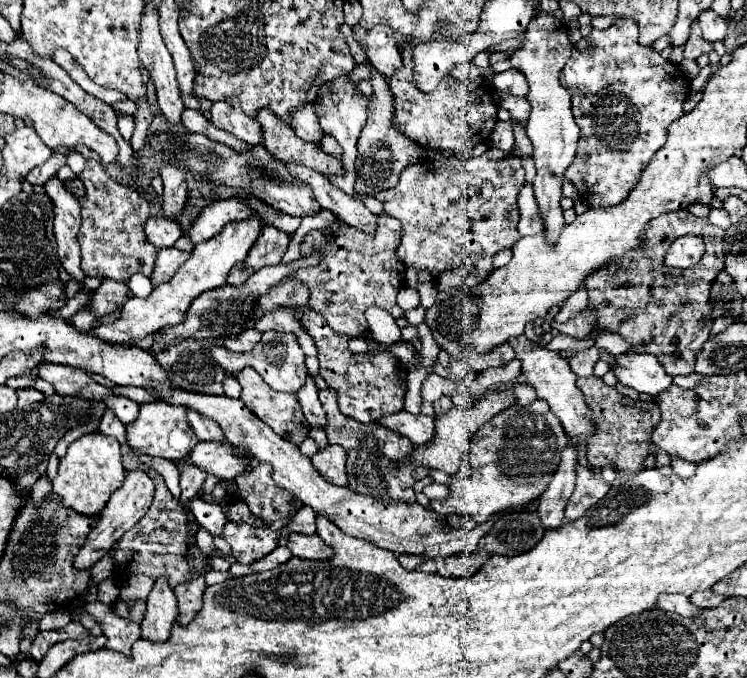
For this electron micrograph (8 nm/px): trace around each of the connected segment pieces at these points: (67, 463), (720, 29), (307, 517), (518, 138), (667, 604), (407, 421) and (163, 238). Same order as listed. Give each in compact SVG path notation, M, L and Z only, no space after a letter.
M91 432L77 438L69 446L65 458L59 460L59 472L53 478L53 492L61 496L65 506L73 508L79 514L93 516L99 514L101 508L105 508L111 492L121 488L123 478L125 468L121 464L119 442L101 432Z
M711 8L701 12L699 24L701 24L701 30L703 30L703 38L705 38L705 40L715 42L715 40L723 40L723 38L725 38L727 20L721 18L719 14L715 14Z
M303 506L295 516L293 522L280 531L280 536L289 532L301 532L301 534L315 534L315 512L309 506Z
M515 126L515 148L517 148L521 154L525 154L525 156L531 156L531 154L533 154L531 140L527 138L523 126Z
M669 594L669 596L661 596L661 600L657 602L657 608L667 610L667 612L675 612L679 616L687 616L687 618L695 618L703 612L703 608L695 606L689 596L683 594Z
M401 410L393 416L383 416L379 424L407 436L417 446L423 446L435 438L435 418L425 414L411 414L407 410Z
M157 216L157 218L149 218L145 224L145 236L155 248L173 246L181 238L181 234L183 234L183 230L181 230L179 222L171 220L171 218Z

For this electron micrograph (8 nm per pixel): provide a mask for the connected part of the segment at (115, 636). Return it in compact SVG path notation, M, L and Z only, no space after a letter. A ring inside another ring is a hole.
M89 602L85 604L85 610L95 618L95 624L103 628L103 634L107 636L105 648L129 654L133 642L139 638L139 624L131 618L117 616L117 612L111 608L111 604L103 602Z

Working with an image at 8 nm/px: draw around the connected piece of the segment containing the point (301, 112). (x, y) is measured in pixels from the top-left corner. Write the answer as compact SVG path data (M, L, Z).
M299 104L297 108L293 108L293 112L289 114L289 122L295 130L295 134L299 138L305 138L305 140L311 140L311 142L319 142L321 140L321 126L319 126L319 120L317 120L317 114L313 110L313 104Z

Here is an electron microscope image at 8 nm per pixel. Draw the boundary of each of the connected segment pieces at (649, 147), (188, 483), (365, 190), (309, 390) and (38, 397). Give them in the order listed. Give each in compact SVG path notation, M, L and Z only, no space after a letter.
M629 18L617 20L607 30L593 30L587 38L581 38L575 44L575 54L561 72L561 84L571 90L573 116L581 128L575 162L565 170L565 178L573 182L589 208L615 206L627 198L627 194L637 186L643 168L665 144L669 124L683 114L683 96L685 100L689 96L689 80L683 76L681 68L661 58L657 50L641 46L637 36L637 24Z
M185 468L185 472L179 472L181 474L181 506L185 508L187 514L191 514L191 500L197 498L197 490L201 488L201 484L205 482L205 472L201 472L201 468Z
M367 60L365 64L371 66L371 86L373 86L373 96L369 98L369 106L367 106L367 124L359 136L357 142L357 160L355 160L355 172L357 172L357 182L355 182L355 192L357 194L377 194L381 190L393 188L399 182L399 174L403 168L421 162L423 158L423 148L409 140L407 136L403 136L399 130L395 130L393 126L393 112L395 112L395 96L391 92L389 80L387 76L383 76L373 64L371 60Z
M309 376L307 382L305 382L305 386L297 392L297 398L299 398L299 404L301 404L303 414L309 420L309 424L311 426L325 426L327 424L325 412L323 412L323 406L319 402L317 394L319 394L319 390L317 390L313 378Z
M25 388L25 390L17 390L17 398L19 398L17 406L19 408L27 408L29 404L45 400L45 394L39 392L39 390L35 390L35 388Z

